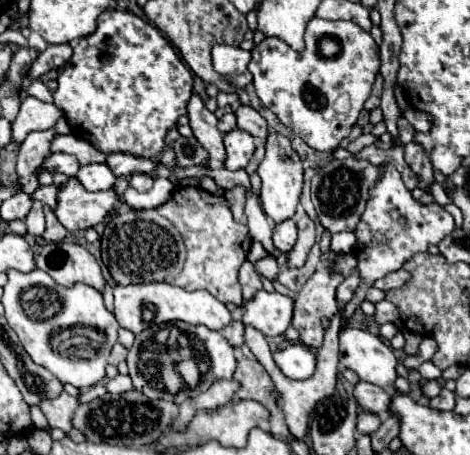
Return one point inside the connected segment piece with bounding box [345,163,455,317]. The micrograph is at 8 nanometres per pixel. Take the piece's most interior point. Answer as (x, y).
(394, 226)

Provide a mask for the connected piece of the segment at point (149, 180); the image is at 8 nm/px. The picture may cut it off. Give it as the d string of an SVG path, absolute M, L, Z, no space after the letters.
M133 173L129 185L137 191L149 191L153 187L153 177L147 173Z

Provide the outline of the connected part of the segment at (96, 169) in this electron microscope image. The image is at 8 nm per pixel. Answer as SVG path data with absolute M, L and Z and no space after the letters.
M89 163L81 167L81 171L77 173L77 179L81 179L87 191L103 191L115 185L117 175L109 169L107 163Z

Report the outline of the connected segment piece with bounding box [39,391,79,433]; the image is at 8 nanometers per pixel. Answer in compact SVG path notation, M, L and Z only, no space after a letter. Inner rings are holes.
M61 391L59 397L41 399L39 407L53 429L57 427L57 429L69 433L71 431L71 417L73 417L73 411L77 409L77 405L79 405L77 397L71 397L65 391Z

